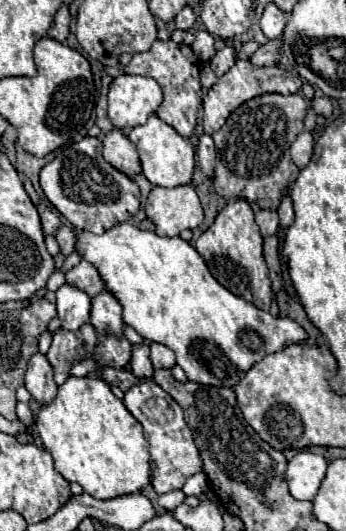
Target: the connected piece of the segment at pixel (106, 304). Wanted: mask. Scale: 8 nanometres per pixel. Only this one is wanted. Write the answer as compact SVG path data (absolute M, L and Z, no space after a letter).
M102 290L98 296L92 298L92 310L90 310L90 324L96 330L112 332L122 336L124 320L122 320L122 306L114 298L112 292Z

